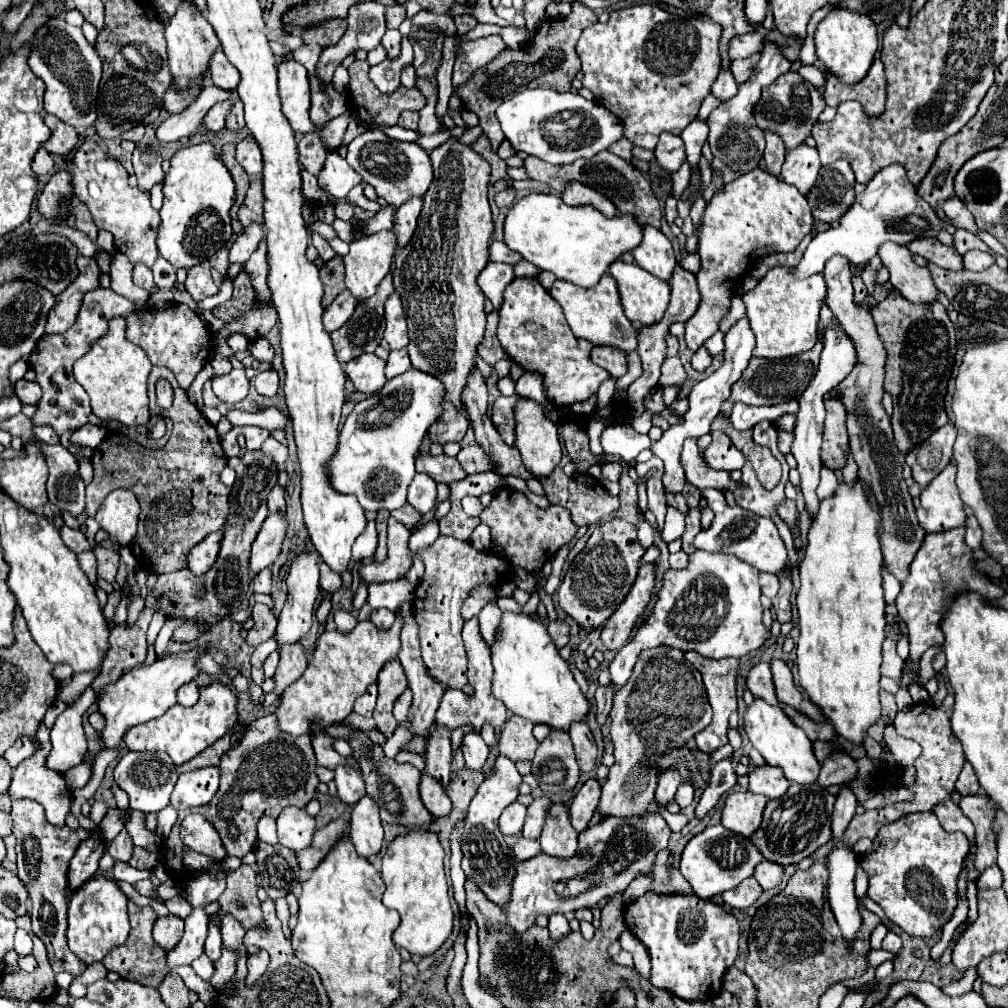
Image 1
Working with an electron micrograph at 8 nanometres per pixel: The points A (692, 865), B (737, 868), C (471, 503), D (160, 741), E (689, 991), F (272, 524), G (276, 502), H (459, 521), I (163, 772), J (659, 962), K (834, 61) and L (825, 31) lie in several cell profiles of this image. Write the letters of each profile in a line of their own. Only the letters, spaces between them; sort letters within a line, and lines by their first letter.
A B
C
D
E J
F
G
H
I
K L

